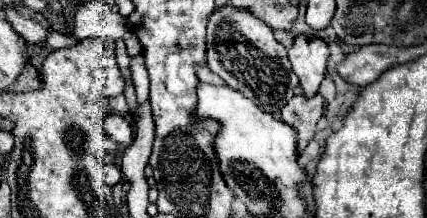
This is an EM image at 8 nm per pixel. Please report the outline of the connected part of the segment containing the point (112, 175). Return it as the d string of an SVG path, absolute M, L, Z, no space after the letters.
M105 165L103 171L105 171L105 173L103 173L103 183L105 183L105 185L113 187L113 185L119 183L119 179L121 179L119 167L115 167L115 165Z

